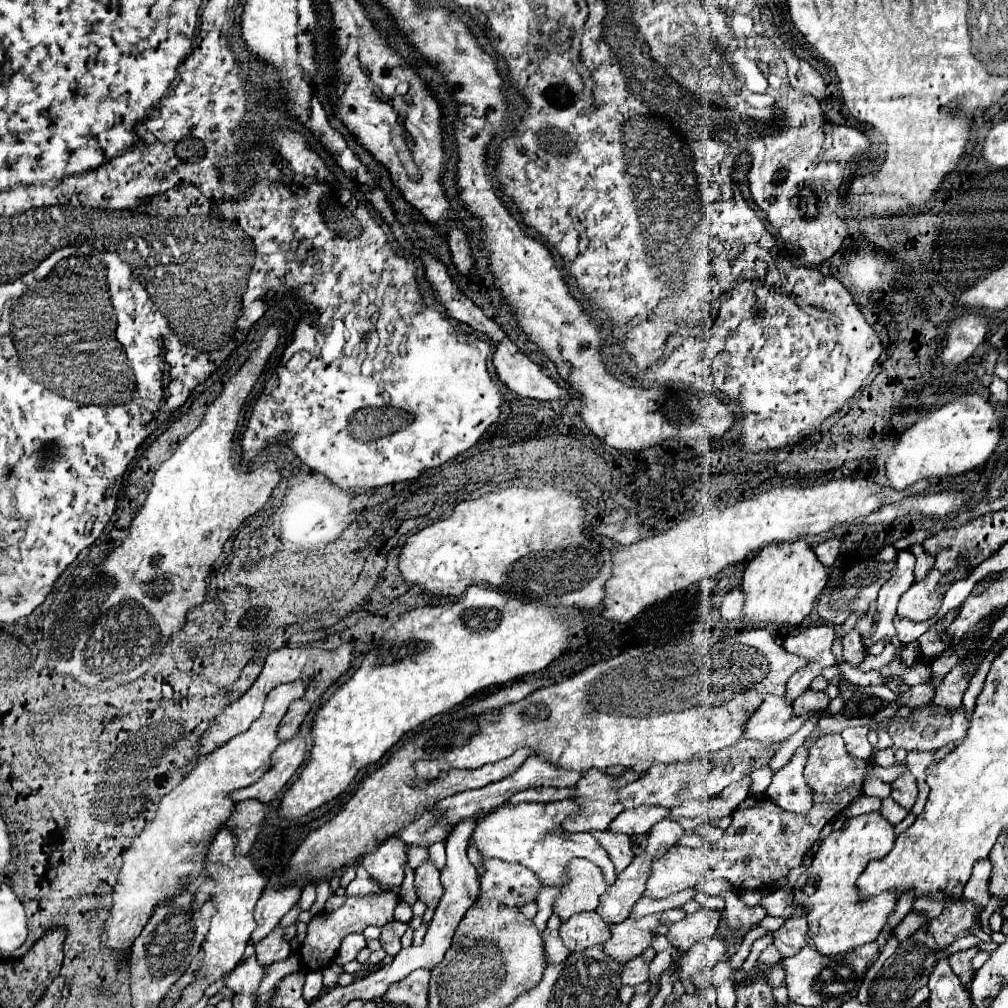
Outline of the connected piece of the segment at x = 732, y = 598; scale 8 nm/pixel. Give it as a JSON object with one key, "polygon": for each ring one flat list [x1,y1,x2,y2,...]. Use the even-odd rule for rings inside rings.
{"polygon":[[734,589,732,593,728,593,724,597,722,617,724,619,736,619,736,621,740,621,742,619,742,607,744,607,744,593,742,593,742,589]]}

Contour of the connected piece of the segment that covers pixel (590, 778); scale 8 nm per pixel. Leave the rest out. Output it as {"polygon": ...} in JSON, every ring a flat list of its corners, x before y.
{"polygon":[[592,769,586,771,580,779,574,801,580,803,582,815,576,819,568,819,564,825,566,831,590,833,590,831,606,831,608,825,616,819,618,813,624,811,618,799,618,779,606,775,604,771]]}

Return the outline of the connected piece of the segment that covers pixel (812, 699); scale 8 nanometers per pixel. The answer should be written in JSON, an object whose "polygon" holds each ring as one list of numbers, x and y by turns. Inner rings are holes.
{"polygon":[[806,689,796,701,794,701,794,713,800,715,804,711,812,711,812,709,826,709,830,699,824,691,812,691]]}

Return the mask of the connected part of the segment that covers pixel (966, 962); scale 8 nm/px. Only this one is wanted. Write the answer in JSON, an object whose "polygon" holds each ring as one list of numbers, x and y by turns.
{"polygon":[[970,947,964,951,958,951,952,955,952,969,956,971,956,975,960,975,960,981,964,985,970,985,974,971,972,971,972,959,980,953,978,947]]}

